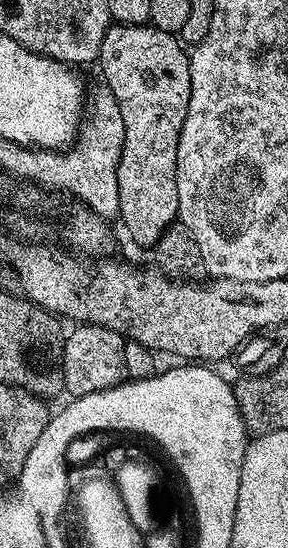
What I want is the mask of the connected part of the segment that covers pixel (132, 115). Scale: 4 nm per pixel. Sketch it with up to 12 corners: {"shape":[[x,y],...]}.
{"shape":[[110,24],[99,58],[125,128],[119,221],[152,247],[178,220],[191,103],[174,34]]}

